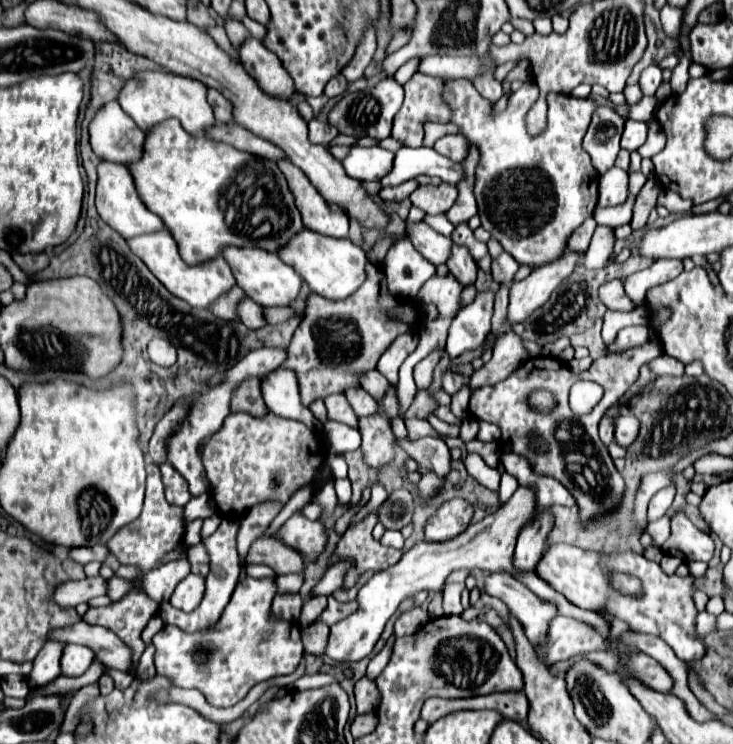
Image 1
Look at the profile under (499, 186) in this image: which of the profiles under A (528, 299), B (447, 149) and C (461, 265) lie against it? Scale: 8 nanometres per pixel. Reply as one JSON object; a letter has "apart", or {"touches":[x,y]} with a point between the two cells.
{"A":{"touches":[551,261]},"B":{"touches":[465,138]},"C":"apart"}

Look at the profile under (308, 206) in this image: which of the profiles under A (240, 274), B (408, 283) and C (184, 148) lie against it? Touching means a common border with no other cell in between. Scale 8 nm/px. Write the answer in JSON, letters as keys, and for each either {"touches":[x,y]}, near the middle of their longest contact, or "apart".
{"A":"apart","B":"apart","C":{"touches":[291,194]}}

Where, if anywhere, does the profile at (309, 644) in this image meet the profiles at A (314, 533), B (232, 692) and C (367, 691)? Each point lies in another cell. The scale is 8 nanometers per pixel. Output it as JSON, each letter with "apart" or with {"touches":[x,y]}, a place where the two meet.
{"A":"apart","B":{"touches":[302,641]},"C":"apart"}

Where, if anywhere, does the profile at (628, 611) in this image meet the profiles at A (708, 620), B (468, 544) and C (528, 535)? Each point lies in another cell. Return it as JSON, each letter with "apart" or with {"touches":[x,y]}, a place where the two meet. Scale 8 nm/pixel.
{"A":{"touches":[696,628]},"B":{"touches":[563,595]},"C":{"touches":[539,559]}}

